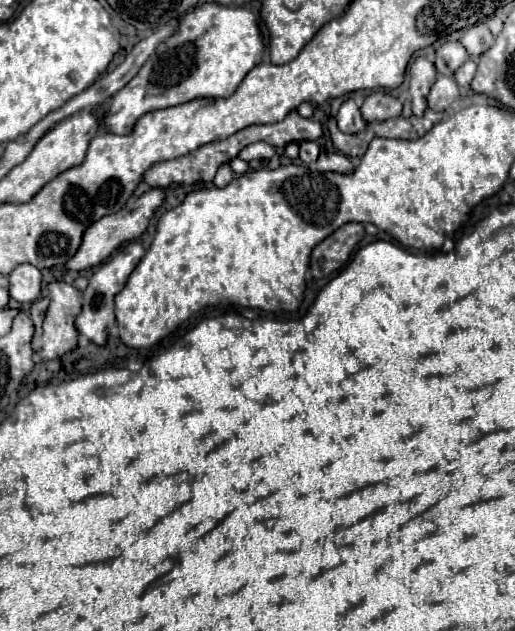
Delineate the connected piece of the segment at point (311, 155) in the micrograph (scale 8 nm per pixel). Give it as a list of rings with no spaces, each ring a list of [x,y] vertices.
[[[300,142],[300,160],[310,164],[318,158],[318,144],[316,142]]]

